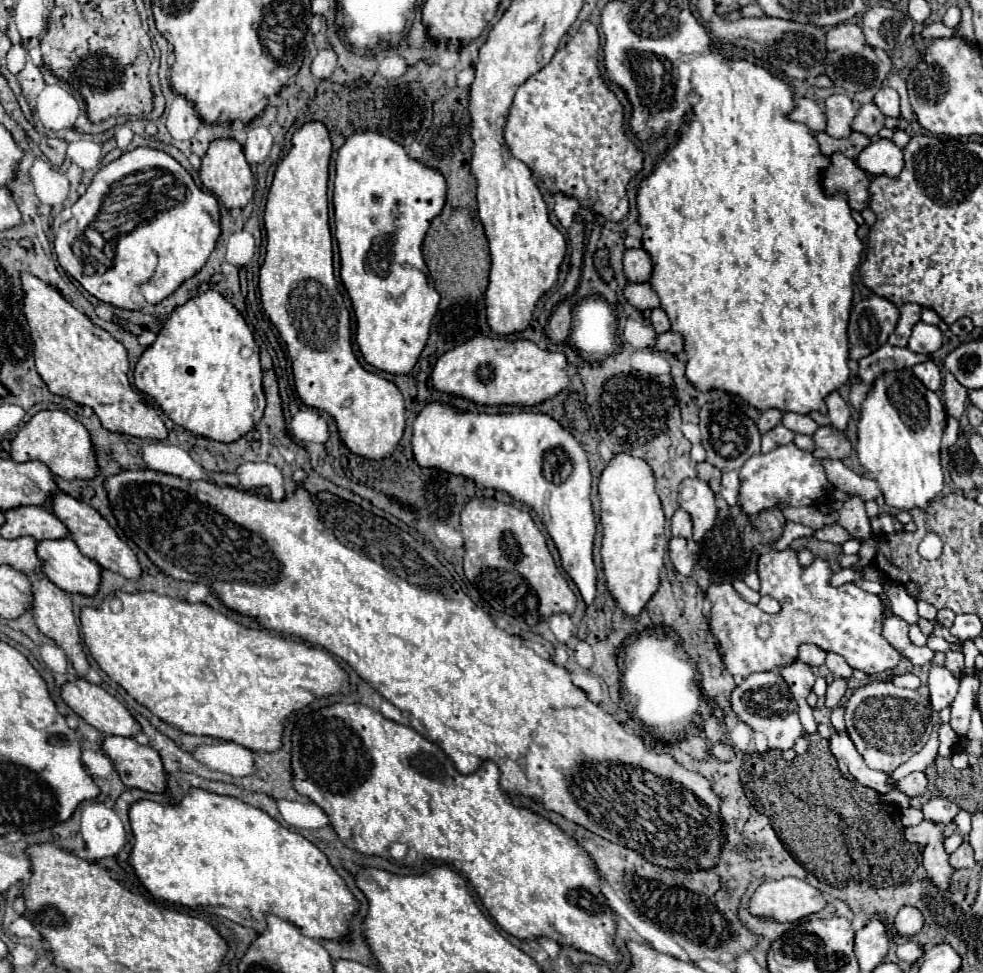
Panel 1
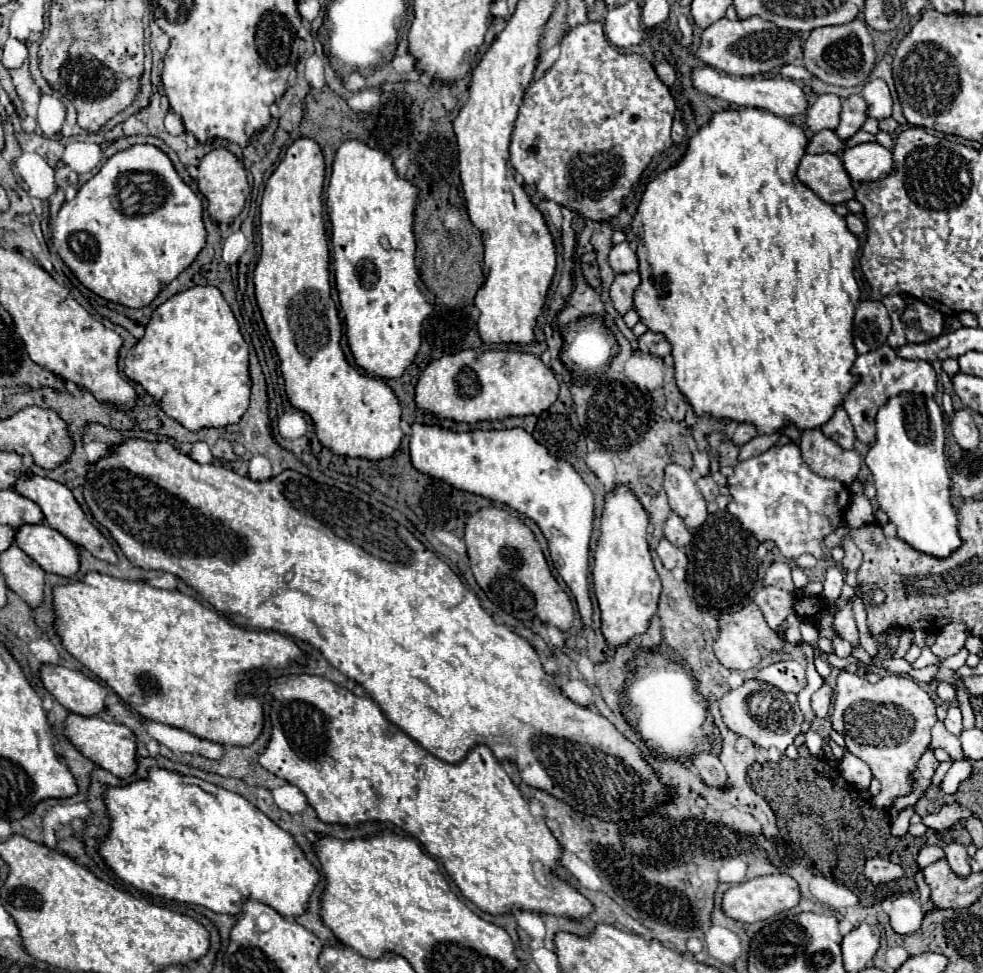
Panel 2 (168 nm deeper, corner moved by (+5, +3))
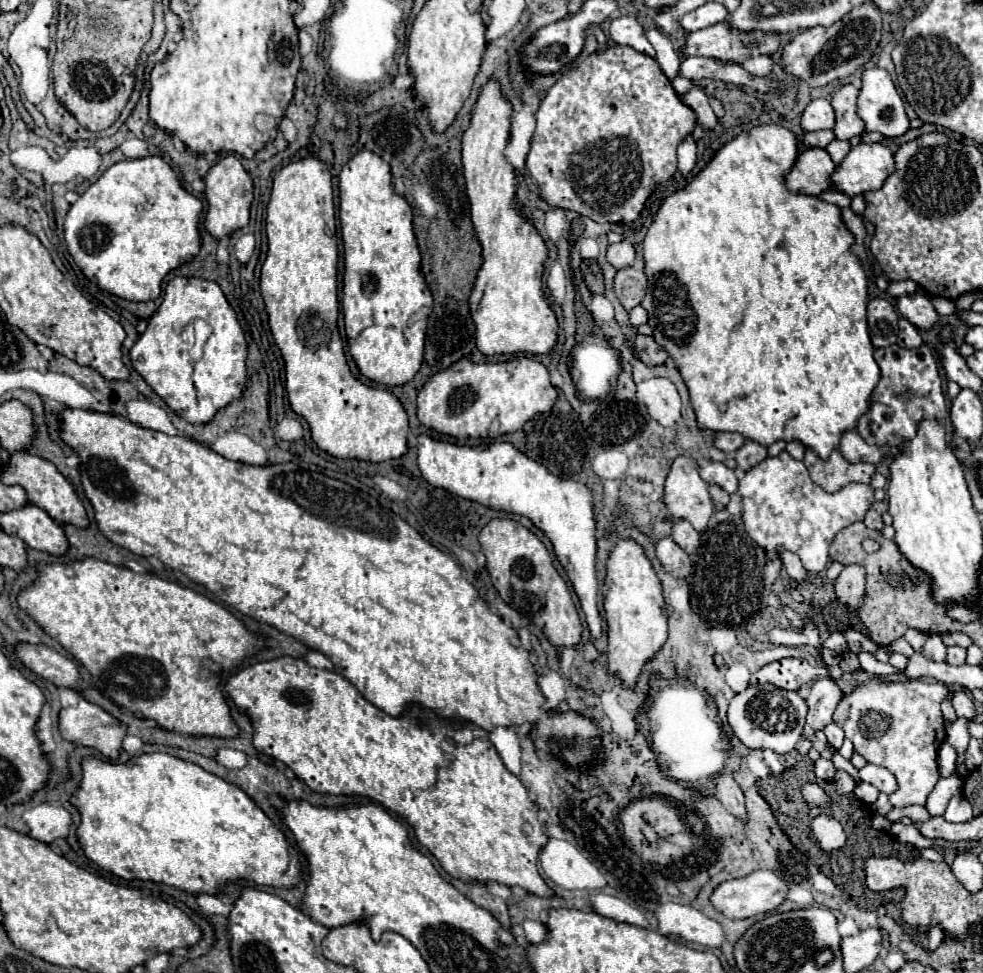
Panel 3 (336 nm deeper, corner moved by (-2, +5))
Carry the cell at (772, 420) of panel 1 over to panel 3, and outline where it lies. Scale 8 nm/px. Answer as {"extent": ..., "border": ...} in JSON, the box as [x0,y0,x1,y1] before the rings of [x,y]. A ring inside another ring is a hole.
{"extent":[715,432,747,452],"border":[[[719,432],[715,446],[723,452],[735,452],[745,444],[745,440],[747,438],[743,434],[737,434],[737,432]]]}

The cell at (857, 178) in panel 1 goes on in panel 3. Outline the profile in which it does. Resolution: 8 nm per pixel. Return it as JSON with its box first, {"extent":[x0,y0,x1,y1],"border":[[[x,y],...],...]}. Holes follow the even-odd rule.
{"extent":[787,148,837,196],"border":[[[809,148],[799,154],[793,170],[787,176],[787,188],[799,194],[819,196],[821,192],[833,190],[831,174],[837,170],[837,164],[831,160],[827,150]]]}

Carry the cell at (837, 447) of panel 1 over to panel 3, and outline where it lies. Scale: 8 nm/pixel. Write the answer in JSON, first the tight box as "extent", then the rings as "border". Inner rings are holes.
{"extent":[803,448,875,492],"border":[[[835,448],[827,460],[819,458],[813,450],[805,450],[803,458],[811,480],[823,486],[827,492],[835,492],[849,482],[869,482],[875,474],[875,466],[867,462],[847,462],[845,456]]]}

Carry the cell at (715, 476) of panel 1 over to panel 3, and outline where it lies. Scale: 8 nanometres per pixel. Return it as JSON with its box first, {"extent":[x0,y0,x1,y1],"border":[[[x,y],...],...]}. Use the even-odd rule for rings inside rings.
{"extent":[709,484,729,510],"border":[[[711,484],[711,486],[709,486],[709,494],[711,494],[713,504],[715,504],[715,508],[717,508],[717,510],[721,510],[721,508],[725,508],[725,506],[727,506],[727,502],[729,502],[729,494],[727,494],[723,488],[719,488],[719,486]]]}

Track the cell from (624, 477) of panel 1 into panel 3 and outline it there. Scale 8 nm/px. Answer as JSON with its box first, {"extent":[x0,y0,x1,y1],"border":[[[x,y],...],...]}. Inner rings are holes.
{"extent":[605,538,667,686],"border":[[[619,538],[607,558],[607,594],[605,594],[605,618],[607,618],[607,670],[621,678],[627,686],[635,686],[643,664],[665,644],[667,640],[667,616],[661,580],[645,554],[645,548],[635,538]]]}

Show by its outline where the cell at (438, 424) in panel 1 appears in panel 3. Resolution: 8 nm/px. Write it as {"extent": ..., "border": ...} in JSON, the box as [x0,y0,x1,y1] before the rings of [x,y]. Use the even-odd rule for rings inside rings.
{"extent":[417,434,601,638],"border":[[[427,434],[417,438],[419,470],[427,482],[461,498],[483,506],[527,516],[551,540],[561,566],[565,568],[593,638],[599,638],[601,616],[597,608],[597,574],[595,574],[595,500],[593,492],[575,480],[551,474],[541,462],[519,452],[509,442],[489,442],[475,446],[455,446],[445,440],[433,440]]]}

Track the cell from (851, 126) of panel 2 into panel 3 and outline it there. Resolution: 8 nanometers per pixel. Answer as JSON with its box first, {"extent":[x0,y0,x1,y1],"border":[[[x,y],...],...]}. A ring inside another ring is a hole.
{"extent":[831,84,865,140],"border":[[[853,84],[837,88],[831,98],[837,118],[833,132],[839,140],[849,140],[865,132],[865,122],[857,114],[857,98],[859,98],[859,88],[855,88]]]}

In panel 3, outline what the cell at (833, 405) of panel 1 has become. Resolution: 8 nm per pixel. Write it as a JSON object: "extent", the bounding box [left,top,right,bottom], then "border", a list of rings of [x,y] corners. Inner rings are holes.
{"extent":[839,430,897,464],"border":[[[845,430],[841,434],[841,442],[839,442],[839,450],[843,452],[843,456],[849,462],[861,462],[867,460],[871,464],[877,464],[881,460],[881,456],[885,454],[895,454],[897,448],[877,448],[877,446],[869,446],[857,430]]]}

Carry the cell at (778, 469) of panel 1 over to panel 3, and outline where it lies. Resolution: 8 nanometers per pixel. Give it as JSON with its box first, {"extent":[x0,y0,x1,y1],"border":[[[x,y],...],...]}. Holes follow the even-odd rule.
{"extent":[739,452,873,574],"border":[[[789,452],[775,458],[765,458],[739,480],[739,494],[743,498],[743,522],[747,534],[765,550],[795,552],[805,570],[819,574],[829,564],[829,544],[835,534],[849,524],[863,520],[873,504],[873,488],[869,484],[847,484],[837,492],[825,492],[815,484],[807,466]]]}

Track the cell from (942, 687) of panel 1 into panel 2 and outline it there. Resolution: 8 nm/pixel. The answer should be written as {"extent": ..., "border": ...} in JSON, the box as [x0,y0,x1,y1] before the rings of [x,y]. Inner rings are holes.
{"extent":[936,682,956,704],"border":[[[940,682],[940,684],[938,684],[936,696],[938,696],[942,702],[948,702],[948,704],[952,704],[952,702],[956,700],[956,692],[954,692],[954,688],[952,688],[948,682]]]}

